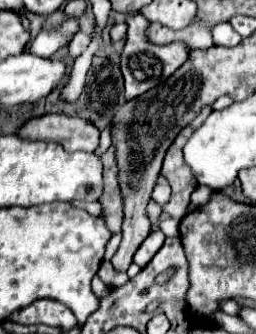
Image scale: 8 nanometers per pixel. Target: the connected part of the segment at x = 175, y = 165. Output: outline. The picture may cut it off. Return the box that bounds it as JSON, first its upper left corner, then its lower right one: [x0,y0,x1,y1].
[161,107,211,219]

